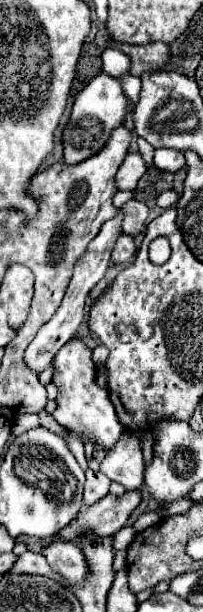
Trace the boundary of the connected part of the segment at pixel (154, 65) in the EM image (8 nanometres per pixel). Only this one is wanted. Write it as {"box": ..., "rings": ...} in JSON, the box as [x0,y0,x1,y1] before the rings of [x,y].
{"box":[107,41,169,75],"rings":[[[107,41],[107,47],[121,49],[131,59],[131,73],[143,75],[159,71],[163,63],[169,59],[169,47],[163,43],[147,43],[147,45],[121,45],[115,41]]]}

